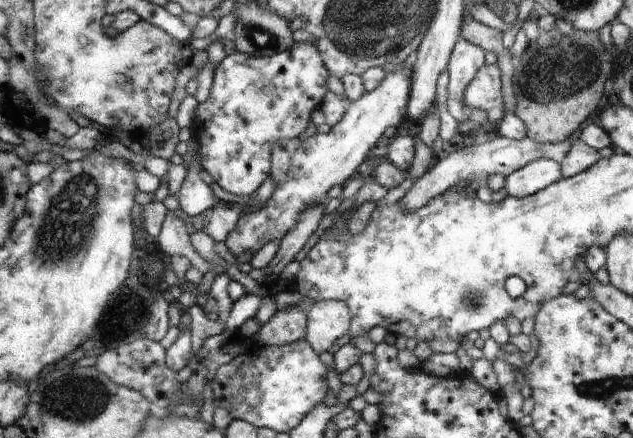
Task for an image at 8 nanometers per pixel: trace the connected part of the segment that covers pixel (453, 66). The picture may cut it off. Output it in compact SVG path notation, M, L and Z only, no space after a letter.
M463 36L457 38L447 67L449 72L447 110L457 123L473 122L477 126L487 124L487 114L483 110L473 110L463 102L463 92L485 64L486 53L483 48L474 45Z

